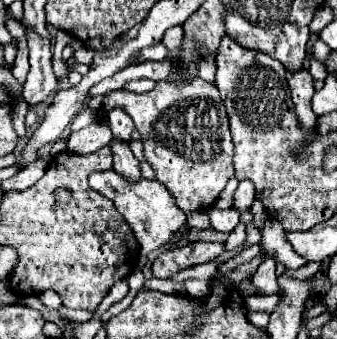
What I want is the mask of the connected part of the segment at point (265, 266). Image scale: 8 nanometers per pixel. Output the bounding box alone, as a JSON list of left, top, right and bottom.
[252,258,280,294]

